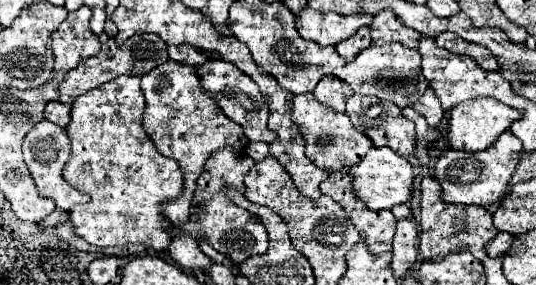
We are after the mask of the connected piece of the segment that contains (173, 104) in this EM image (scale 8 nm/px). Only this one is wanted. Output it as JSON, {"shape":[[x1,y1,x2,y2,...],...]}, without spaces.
{"shape":[[166,61,152,69,150,73,142,75,142,91,146,97,146,109,144,109,144,129,152,137,152,143,156,149,164,155,174,159,182,173,184,173,184,189,182,197,166,201,162,205,162,215,174,223,182,225,190,219,190,201,196,189,196,179,202,173,202,167,206,159,218,151,220,147,238,147,244,149,248,145,248,139,242,131,242,127,222,113,214,99,202,91,200,79,190,65,182,65,176,61]]}

